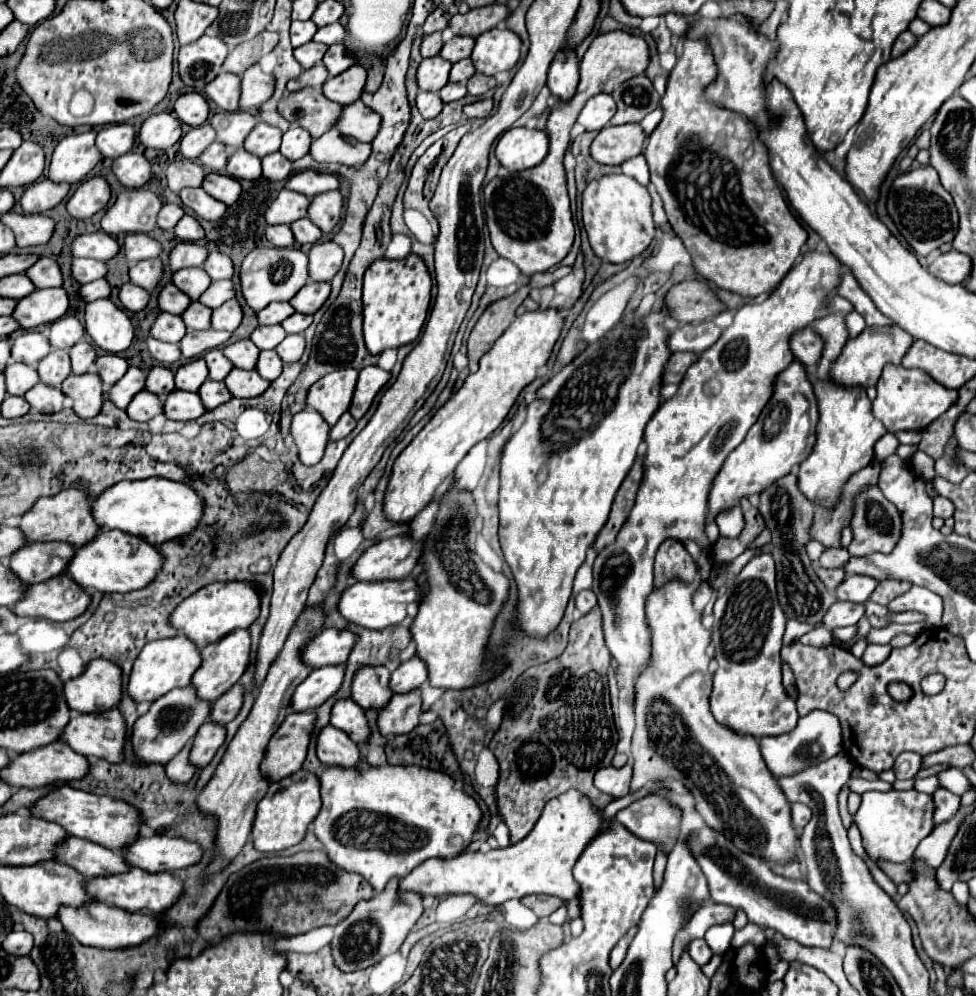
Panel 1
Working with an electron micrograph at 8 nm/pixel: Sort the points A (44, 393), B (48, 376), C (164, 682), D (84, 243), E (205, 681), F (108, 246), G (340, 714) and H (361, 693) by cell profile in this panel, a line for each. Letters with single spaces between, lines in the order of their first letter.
A
B
C
D F
E
G
H

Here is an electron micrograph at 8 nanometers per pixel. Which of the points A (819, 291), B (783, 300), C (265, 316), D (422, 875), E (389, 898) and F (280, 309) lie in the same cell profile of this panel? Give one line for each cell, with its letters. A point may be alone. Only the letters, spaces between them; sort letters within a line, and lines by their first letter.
A B
C F
D
E

